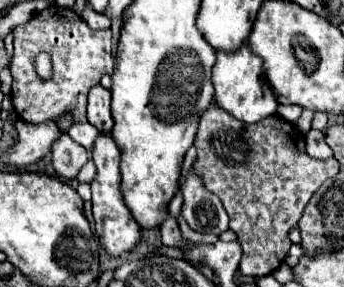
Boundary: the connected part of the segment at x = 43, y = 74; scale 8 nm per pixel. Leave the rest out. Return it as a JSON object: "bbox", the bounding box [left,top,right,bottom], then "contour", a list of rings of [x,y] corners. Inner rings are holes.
{"bbox":[35,52,53,80],"contour":[[[45,52],[37,54],[37,58],[35,58],[35,72],[37,72],[37,76],[39,76],[41,80],[49,80],[49,78],[51,78],[53,66],[51,66],[49,54],[45,54]]]}

